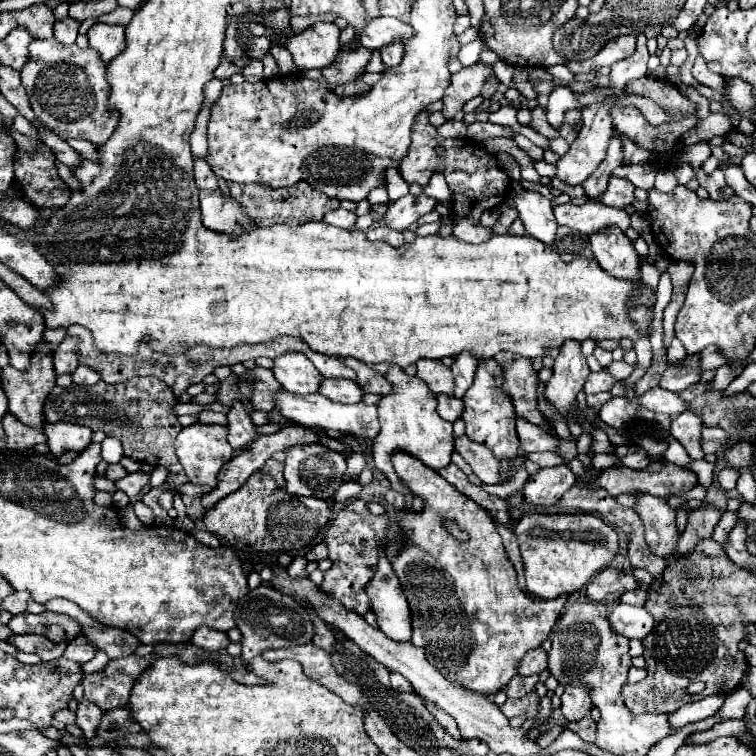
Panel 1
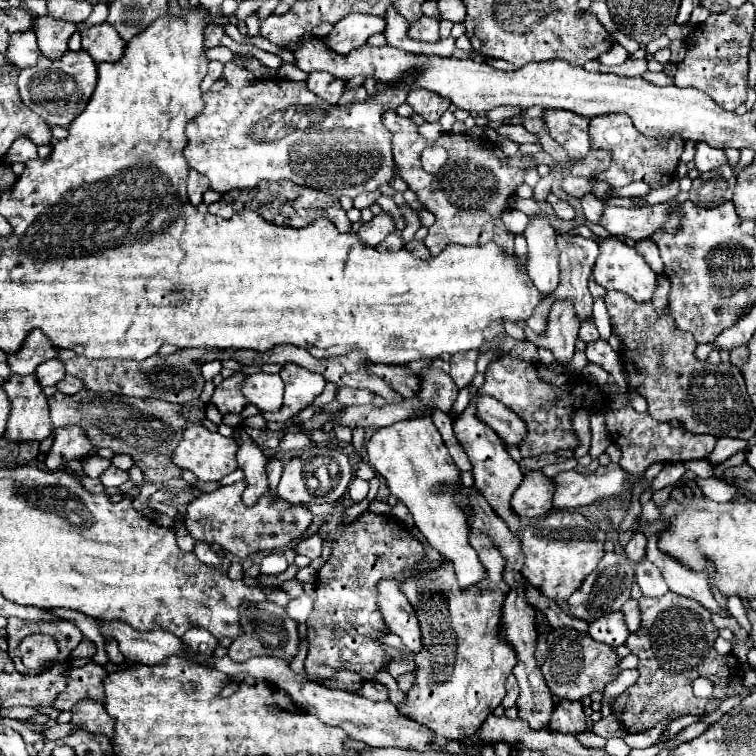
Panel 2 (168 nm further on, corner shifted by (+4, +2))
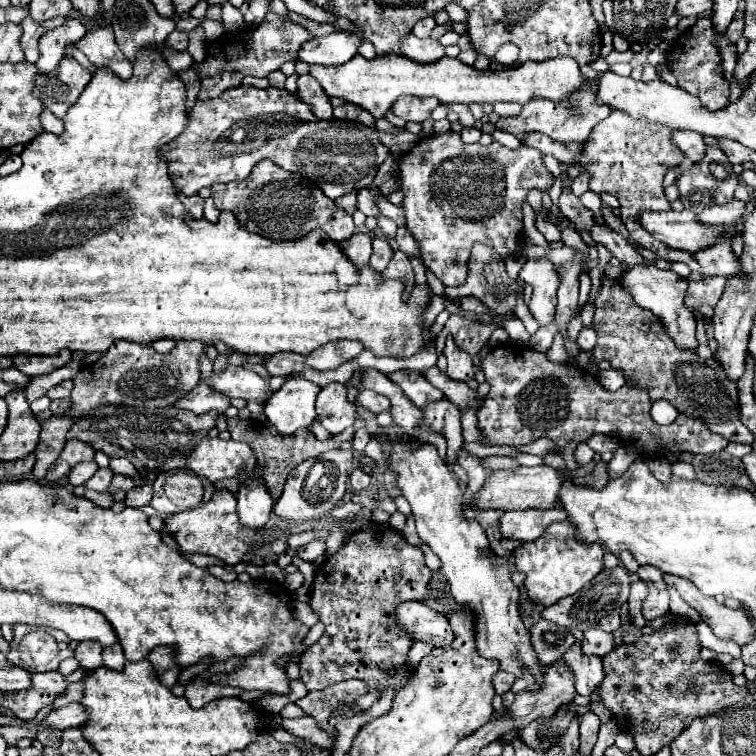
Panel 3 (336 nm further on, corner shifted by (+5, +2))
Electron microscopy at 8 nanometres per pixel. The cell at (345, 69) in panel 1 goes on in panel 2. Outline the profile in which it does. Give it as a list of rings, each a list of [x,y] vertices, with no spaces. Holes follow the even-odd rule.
[[[314,71],[314,73],[310,73],[306,83],[308,83],[308,89],[312,93],[316,93],[318,97],[322,97],[324,101],[334,105],[342,97],[348,81],[346,79],[338,79],[332,73],[326,73],[326,71]]]

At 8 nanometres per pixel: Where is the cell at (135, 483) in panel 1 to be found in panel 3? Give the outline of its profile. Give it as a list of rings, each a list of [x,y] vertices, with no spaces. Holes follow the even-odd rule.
[[[109,467],[107,469],[99,469],[89,481],[83,483],[83,487],[85,489],[93,489],[97,493],[105,493],[107,487],[109,487],[109,483],[111,483],[111,479],[113,479],[113,471]]]

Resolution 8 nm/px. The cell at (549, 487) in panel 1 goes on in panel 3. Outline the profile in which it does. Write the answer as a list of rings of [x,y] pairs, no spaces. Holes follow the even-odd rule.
[[[505,511],[501,517],[501,535],[505,539],[533,541],[535,537],[541,537],[551,523],[561,519],[565,519],[563,511]]]

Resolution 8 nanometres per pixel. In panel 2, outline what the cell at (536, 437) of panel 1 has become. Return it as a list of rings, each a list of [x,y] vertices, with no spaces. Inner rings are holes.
[[[478,395],[478,417],[486,425],[490,425],[508,445],[518,447],[528,435],[524,421],[514,411],[506,409],[500,401],[494,401],[492,397]]]

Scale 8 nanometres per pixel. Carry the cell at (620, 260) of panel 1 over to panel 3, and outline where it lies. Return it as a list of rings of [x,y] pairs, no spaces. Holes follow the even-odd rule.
[[[635,265],[631,269],[627,269],[627,273],[623,275],[623,279],[619,279],[621,285],[625,285],[625,289],[629,289],[629,293],[633,295],[635,303],[653,311],[663,327],[667,329],[669,337],[675,341],[675,345],[679,349],[689,349],[689,351],[697,351],[697,337],[695,337],[695,315],[693,311],[685,305],[685,291],[687,291],[687,279],[675,275],[673,271],[665,271],[659,269],[655,265]]]

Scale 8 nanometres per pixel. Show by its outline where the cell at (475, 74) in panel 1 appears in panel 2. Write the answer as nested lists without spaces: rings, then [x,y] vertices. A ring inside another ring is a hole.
[[[414,89],[408,97],[408,103],[414,107],[416,113],[420,113],[426,121],[438,121],[440,115],[452,105],[448,99],[440,97],[438,93],[432,93],[428,89]]]

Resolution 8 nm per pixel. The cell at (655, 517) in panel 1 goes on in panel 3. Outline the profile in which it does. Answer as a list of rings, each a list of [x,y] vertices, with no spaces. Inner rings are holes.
[[[665,575],[663,579],[667,585],[673,585],[683,597],[683,601],[689,603],[699,613],[701,621],[705,621],[713,629],[715,637],[733,641],[739,647],[755,639],[755,629],[751,625],[749,615],[743,609],[729,609],[725,605],[719,605],[713,597],[701,595],[701,591],[689,579],[673,575]]]

